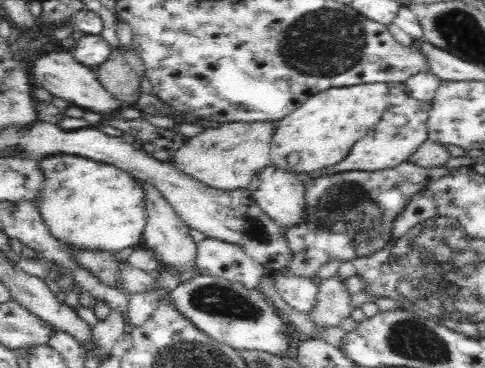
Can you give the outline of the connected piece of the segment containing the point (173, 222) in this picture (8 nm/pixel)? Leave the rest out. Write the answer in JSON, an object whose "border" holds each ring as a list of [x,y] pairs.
{"border":[[[141,183],[141,185],[145,195],[147,217],[143,231],[145,243],[142,247],[148,248],[164,268],[176,268],[180,274],[180,282],[196,277],[200,274],[195,267],[197,244],[194,243],[190,232],[188,232],[189,227],[180,219],[168,201],[162,197],[162,193],[158,189],[148,183]]]}

